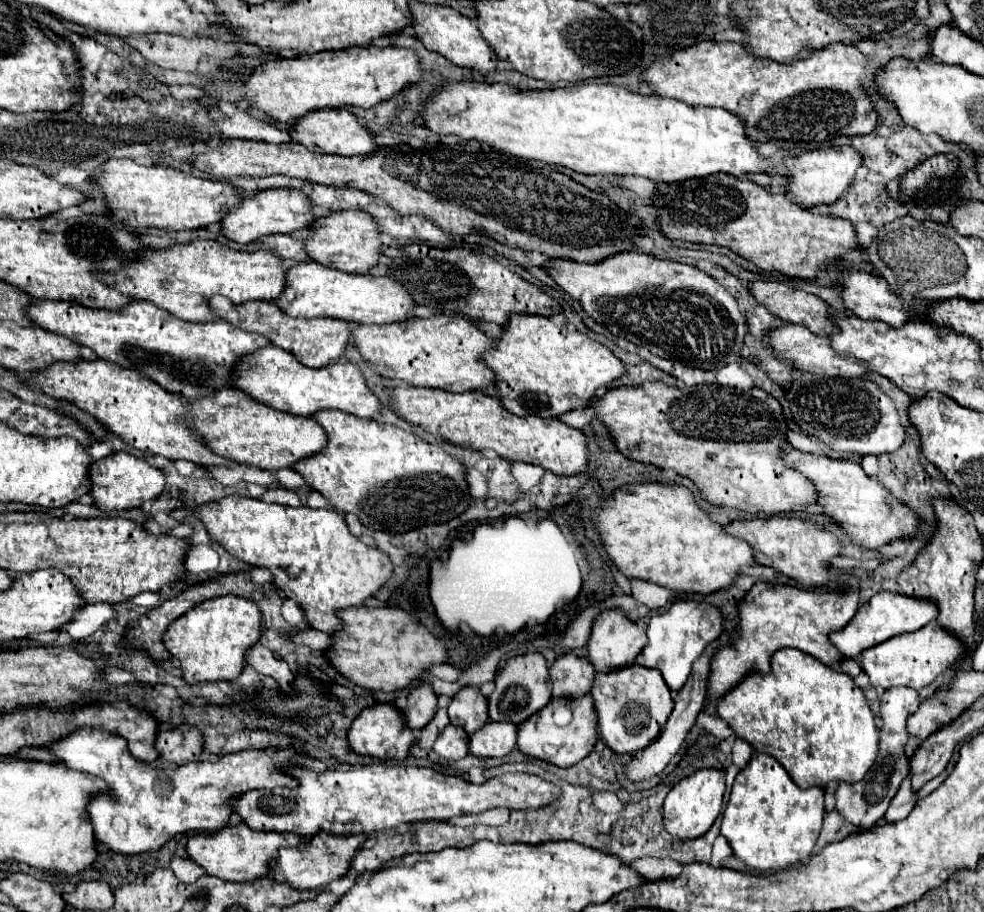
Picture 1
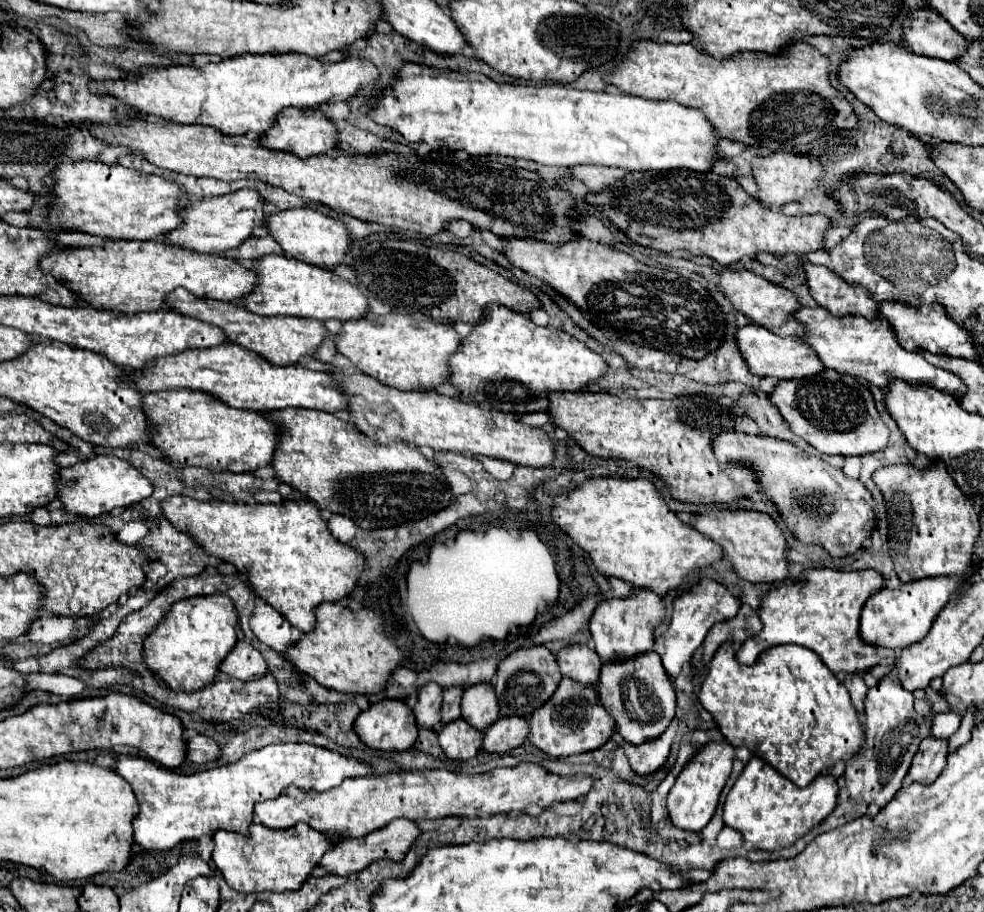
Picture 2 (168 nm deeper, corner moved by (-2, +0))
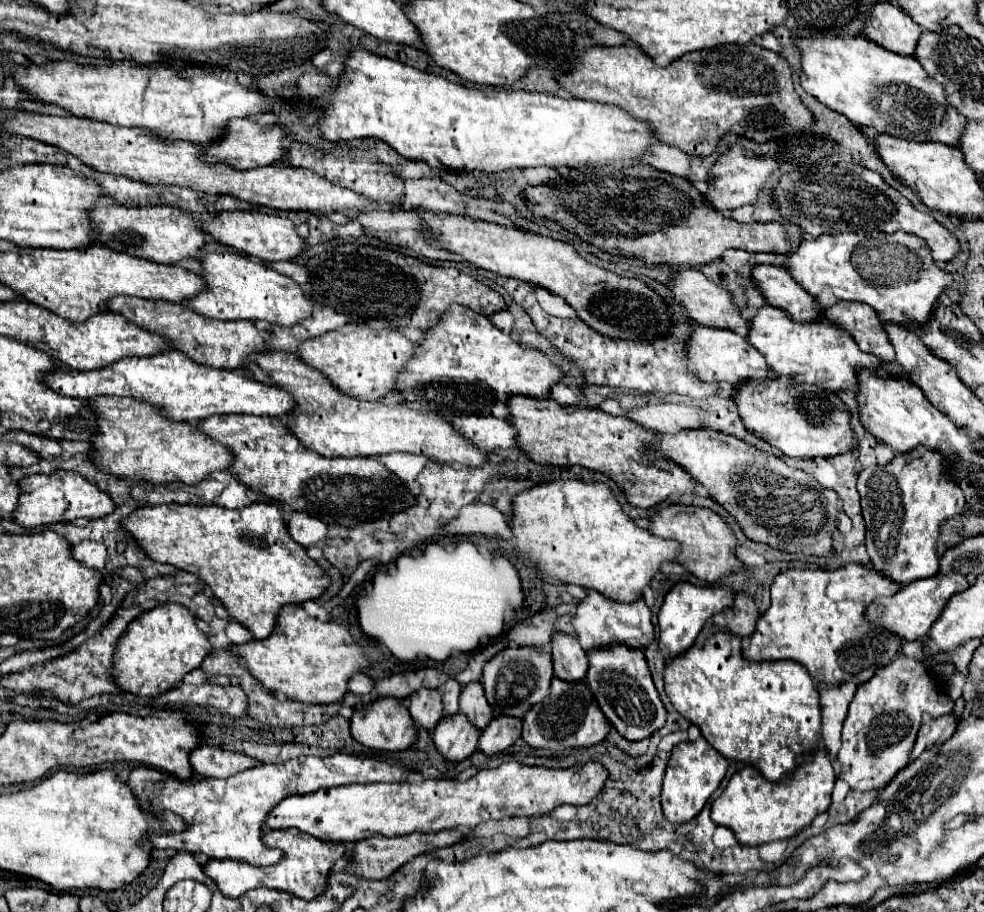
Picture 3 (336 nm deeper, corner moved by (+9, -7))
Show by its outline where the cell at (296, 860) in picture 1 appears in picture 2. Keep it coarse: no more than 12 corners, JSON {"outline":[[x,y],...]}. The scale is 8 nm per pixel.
{"outline":[[408,819],[334,845],[320,867],[352,875],[402,861],[422,829]]}

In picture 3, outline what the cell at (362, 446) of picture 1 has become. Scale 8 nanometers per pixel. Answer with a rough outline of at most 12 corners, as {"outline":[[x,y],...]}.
{"outline":[[279,418],[197,426],[245,486],[359,526],[417,504],[379,460],[325,458]]}

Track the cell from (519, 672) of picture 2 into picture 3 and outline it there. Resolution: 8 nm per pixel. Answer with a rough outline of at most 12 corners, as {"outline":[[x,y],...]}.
{"outline":[[505,648],[481,684],[495,716],[523,718],[549,694],[549,654]]}

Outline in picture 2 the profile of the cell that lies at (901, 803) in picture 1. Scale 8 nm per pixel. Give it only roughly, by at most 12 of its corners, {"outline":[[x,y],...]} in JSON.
{"outline":[[926,737],[908,779],[928,785],[946,767],[948,741]]}

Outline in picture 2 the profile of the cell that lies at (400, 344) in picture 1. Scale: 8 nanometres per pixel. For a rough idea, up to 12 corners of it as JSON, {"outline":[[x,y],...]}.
{"outline":[[390,313],[346,321],[338,353],[400,391],[448,379],[448,325]]}

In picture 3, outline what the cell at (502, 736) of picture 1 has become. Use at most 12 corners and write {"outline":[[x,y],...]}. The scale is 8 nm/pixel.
{"outline":[[497,716],[481,732],[479,750],[503,752],[521,736],[521,718]]}

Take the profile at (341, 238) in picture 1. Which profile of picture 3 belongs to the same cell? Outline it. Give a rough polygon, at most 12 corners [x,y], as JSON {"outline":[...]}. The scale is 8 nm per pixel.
{"outline":[[257,210],[205,222],[221,244],[247,256],[295,260],[307,248],[289,218]]}

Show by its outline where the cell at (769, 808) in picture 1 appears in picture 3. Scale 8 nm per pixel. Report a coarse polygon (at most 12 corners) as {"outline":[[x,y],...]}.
{"outline":[[825,750],[781,784],[733,774],[711,820],[741,846],[787,840],[829,808]]}

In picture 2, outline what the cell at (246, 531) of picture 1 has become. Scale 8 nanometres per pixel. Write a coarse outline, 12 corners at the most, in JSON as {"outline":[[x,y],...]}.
{"outline":[[166,497],[164,517],[292,627],[364,557],[306,499]]}

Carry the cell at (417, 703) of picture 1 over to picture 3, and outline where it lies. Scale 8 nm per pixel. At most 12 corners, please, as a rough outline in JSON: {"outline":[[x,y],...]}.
{"outline":[[419,688],[409,714],[417,728],[433,730],[443,718],[441,692]]}

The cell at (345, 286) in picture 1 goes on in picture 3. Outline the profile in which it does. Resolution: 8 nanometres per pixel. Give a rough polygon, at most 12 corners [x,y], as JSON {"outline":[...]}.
{"outline":[[245,254],[203,256],[187,304],[217,320],[295,326],[311,294]]}

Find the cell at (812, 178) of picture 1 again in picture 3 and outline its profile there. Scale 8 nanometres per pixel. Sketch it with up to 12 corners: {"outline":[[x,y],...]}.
{"outline":[[731,146],[705,194],[719,212],[755,204],[775,160]]}

